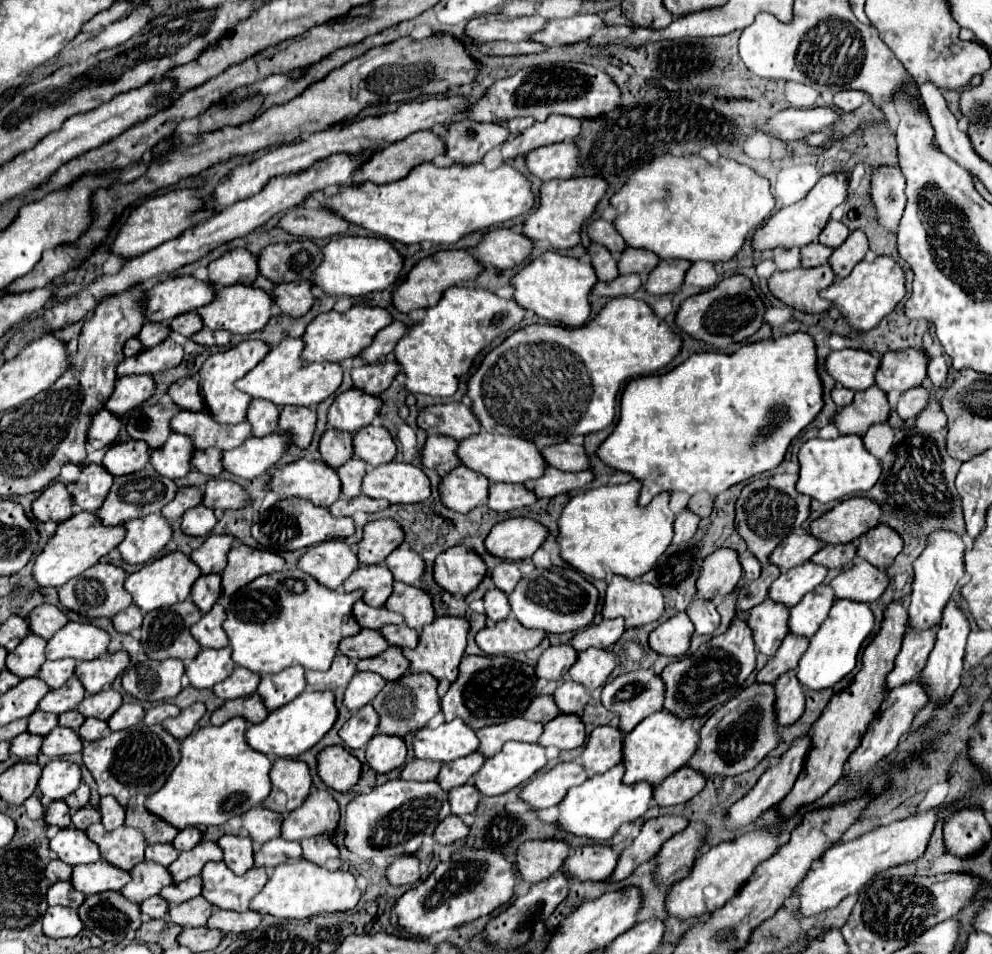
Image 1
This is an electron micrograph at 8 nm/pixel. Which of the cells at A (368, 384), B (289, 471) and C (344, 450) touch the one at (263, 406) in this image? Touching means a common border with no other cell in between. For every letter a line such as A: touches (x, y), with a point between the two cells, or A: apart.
A: apart
B: apart
C: apart

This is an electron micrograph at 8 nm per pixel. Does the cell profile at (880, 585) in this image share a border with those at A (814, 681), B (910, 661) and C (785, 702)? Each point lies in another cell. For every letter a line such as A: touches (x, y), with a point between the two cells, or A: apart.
A: touches (854, 600)
B: apart
C: apart

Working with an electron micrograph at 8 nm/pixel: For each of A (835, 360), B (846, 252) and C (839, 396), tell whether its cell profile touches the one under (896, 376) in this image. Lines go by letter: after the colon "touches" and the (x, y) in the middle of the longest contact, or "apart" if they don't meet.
A: touches (877, 368)
B: apart
C: apart

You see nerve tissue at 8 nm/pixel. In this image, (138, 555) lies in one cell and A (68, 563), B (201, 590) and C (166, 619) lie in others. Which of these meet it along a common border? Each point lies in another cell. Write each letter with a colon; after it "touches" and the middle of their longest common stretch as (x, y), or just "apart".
A: touches (123, 536)
B: apart
C: apart

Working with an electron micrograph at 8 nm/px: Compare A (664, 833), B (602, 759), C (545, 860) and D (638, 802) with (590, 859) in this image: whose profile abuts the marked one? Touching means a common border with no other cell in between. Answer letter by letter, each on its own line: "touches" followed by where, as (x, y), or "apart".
A: touches (614, 869)
B: apart
C: touches (565, 859)
D: touches (600, 842)

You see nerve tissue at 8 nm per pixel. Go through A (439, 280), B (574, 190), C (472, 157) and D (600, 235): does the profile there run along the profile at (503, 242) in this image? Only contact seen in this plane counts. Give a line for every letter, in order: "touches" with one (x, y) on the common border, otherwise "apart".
A: touches (479, 260)
B: touches (527, 235)
C: apart
D: apart

